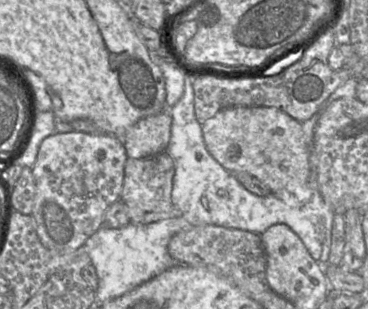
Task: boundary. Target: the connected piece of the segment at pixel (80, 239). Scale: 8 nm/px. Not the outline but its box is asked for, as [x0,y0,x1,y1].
[31,132,127,253]

